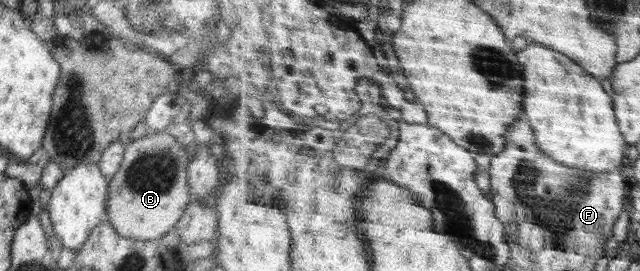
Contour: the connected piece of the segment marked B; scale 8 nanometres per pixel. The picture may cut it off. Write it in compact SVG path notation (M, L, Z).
M150 134L125 145L123 161L116 174L107 181L106 221L124 238L141 241L160 239L174 229L186 207L194 201L187 181L187 166L191 158L188 146L180 145L170 134Z

